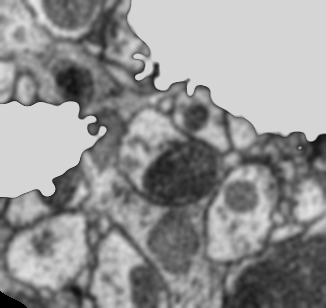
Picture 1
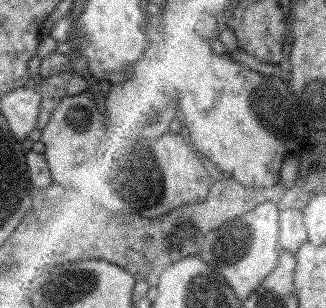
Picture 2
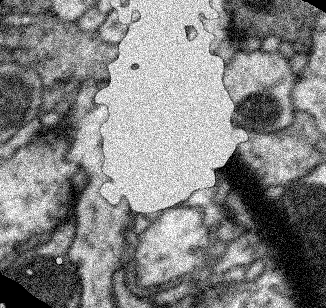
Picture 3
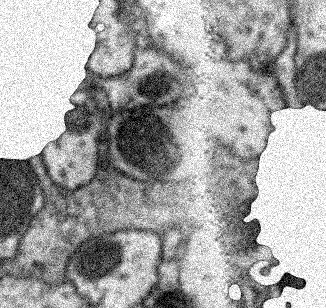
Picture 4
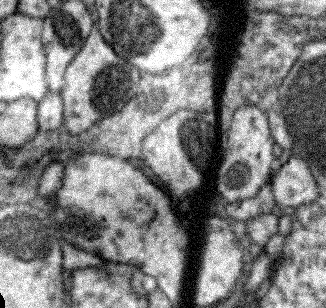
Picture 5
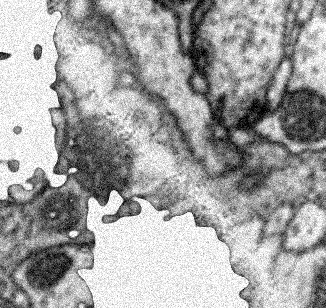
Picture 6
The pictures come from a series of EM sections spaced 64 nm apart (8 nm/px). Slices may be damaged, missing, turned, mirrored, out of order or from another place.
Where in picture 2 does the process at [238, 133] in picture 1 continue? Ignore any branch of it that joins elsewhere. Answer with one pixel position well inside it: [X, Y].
[110, 33]

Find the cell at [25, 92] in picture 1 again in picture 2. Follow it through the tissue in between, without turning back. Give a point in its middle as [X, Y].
[292, 234]

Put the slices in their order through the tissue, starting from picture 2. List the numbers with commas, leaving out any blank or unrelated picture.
2, 5, 4, 3, 6, 1

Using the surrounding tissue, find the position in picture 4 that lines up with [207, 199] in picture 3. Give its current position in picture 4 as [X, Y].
[110, 92]

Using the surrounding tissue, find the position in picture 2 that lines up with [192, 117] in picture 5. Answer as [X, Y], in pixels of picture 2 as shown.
[144, 208]

